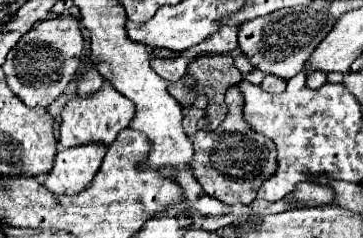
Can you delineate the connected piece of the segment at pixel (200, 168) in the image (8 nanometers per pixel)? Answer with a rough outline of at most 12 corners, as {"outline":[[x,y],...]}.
{"outline":[[237,87],[215,131],[185,109],[193,173],[209,197],[249,205],[277,167],[271,139],[243,119]]}

